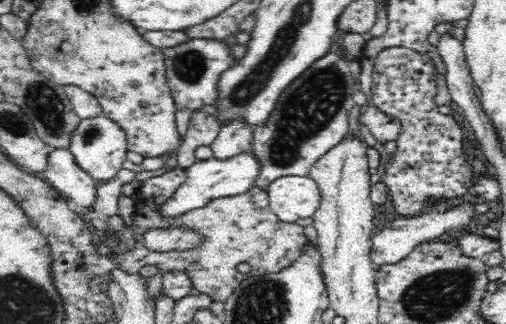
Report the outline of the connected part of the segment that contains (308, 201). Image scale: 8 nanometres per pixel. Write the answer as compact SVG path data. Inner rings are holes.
M283 176L268 185L267 193L272 212L285 223L312 220L320 206L321 190L309 176Z

